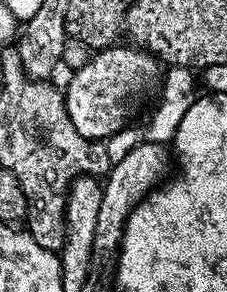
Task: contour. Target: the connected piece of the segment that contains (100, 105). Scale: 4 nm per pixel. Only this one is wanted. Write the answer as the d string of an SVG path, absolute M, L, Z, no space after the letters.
M115 44L110 48L103 48L95 51L89 61L81 66L70 76L71 80L68 88L65 87L65 104L67 113L70 114L70 120L74 128L78 130L83 137L93 142L108 140L110 136L120 131L126 120L126 106L132 94L132 90L140 92L146 89L156 78L159 77L159 61L151 53L139 49L135 46L126 44Z

